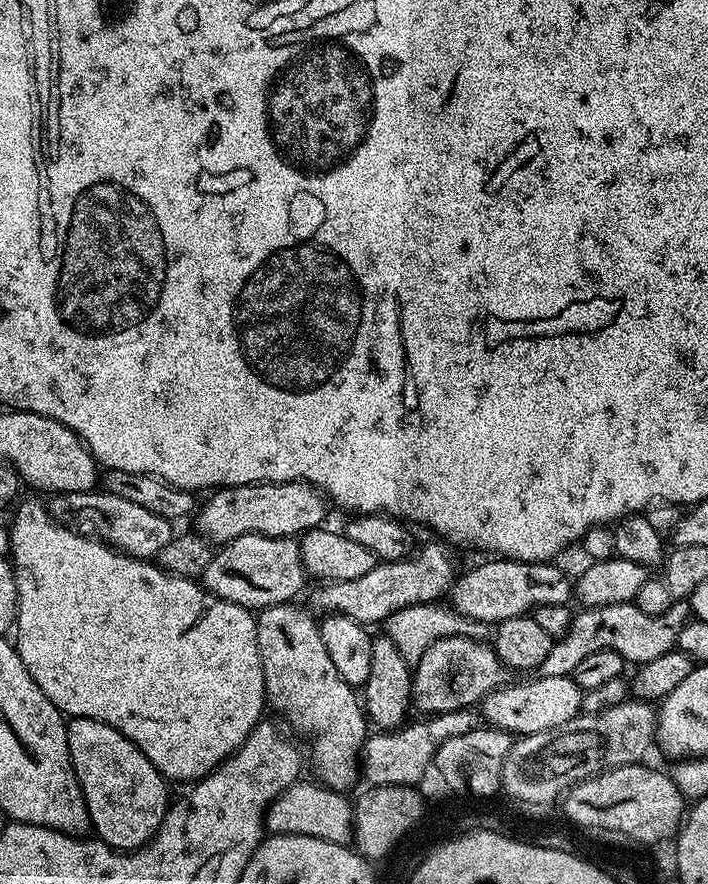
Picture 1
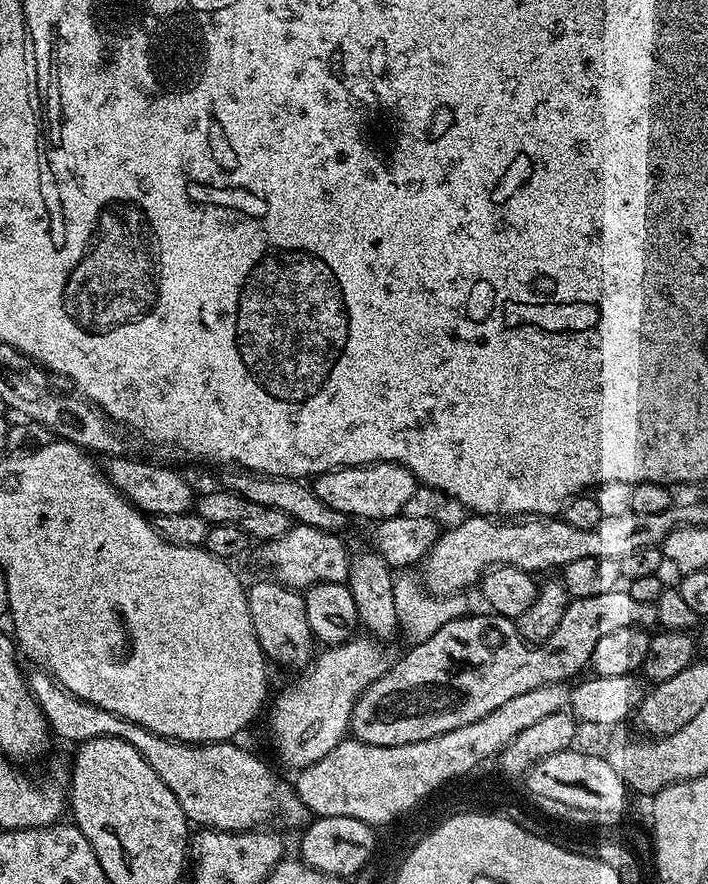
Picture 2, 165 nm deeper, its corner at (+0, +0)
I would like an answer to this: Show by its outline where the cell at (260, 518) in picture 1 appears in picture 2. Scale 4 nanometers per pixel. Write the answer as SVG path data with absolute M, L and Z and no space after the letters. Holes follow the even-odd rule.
M359 464L353 468L335 468L322 472L311 481L310 487L326 506L338 510L341 517L361 516L379 522L401 515L416 496L418 481L409 468L400 464Z

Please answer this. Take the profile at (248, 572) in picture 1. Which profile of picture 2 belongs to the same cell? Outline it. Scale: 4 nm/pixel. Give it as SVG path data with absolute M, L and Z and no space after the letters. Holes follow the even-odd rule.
M296 524L289 527L286 534L267 541L260 556L272 567L271 575L287 588L307 590L316 584L334 582L342 584L348 578L350 548L340 541L341 537L334 532L323 532L314 526Z

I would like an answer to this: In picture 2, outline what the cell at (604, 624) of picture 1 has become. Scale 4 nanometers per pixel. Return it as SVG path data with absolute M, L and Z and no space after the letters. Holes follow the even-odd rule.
M617 590L610 594L594 594L590 598L582 598L581 600L573 599L562 614L562 622L558 622L558 630L554 630L554 634L550 634L550 638L545 640L543 644L528 644L525 642L518 634L515 619L495 614L487 615L475 616L475 614L469 614L460 616L454 622L446 622L446 626L442 626L442 630L438 630L438 634L426 638L426 642L412 644L409 647L409 652L401 660L399 657L392 667L389 668L388 672L382 674L382 678L378 678L370 686L366 686L366 690L358 698L358 702L352 704L351 735L370 746L406 746L410 742L422 742L426 738L434 738L438 734L446 734L450 730L458 730L458 726L470 726L470 722L478 722L478 718L484 718L486 714L490 714L490 710L498 710L498 706L503 706L505 702L510 702L510 698L518 698L518 694L526 694L530 690L538 690L547 684L571 681L571 676L577 675L576 677L579 677L581 675L579 672L583 668L587 669L589 667L594 654L594 646L598 643L598 638L602 638L602 634L610 634L614 630L622 630L623 628L643 628L648 630L656 624L655 604L637 602L636 599L630 598L630 594L626 590Z

